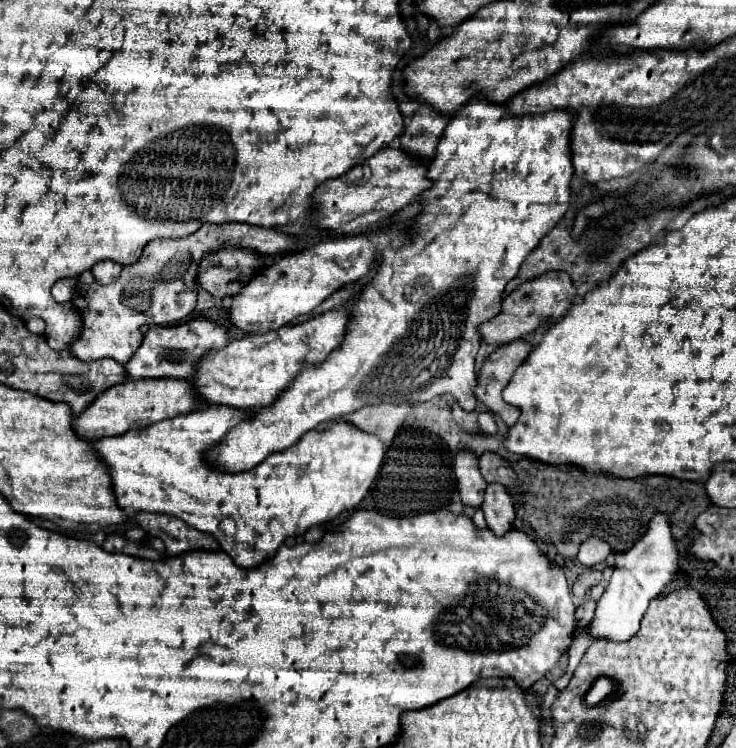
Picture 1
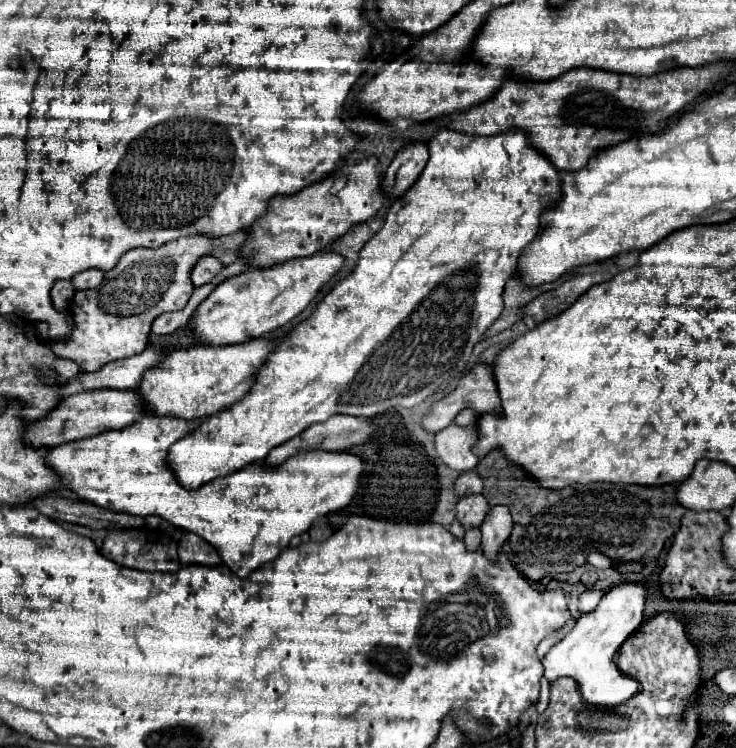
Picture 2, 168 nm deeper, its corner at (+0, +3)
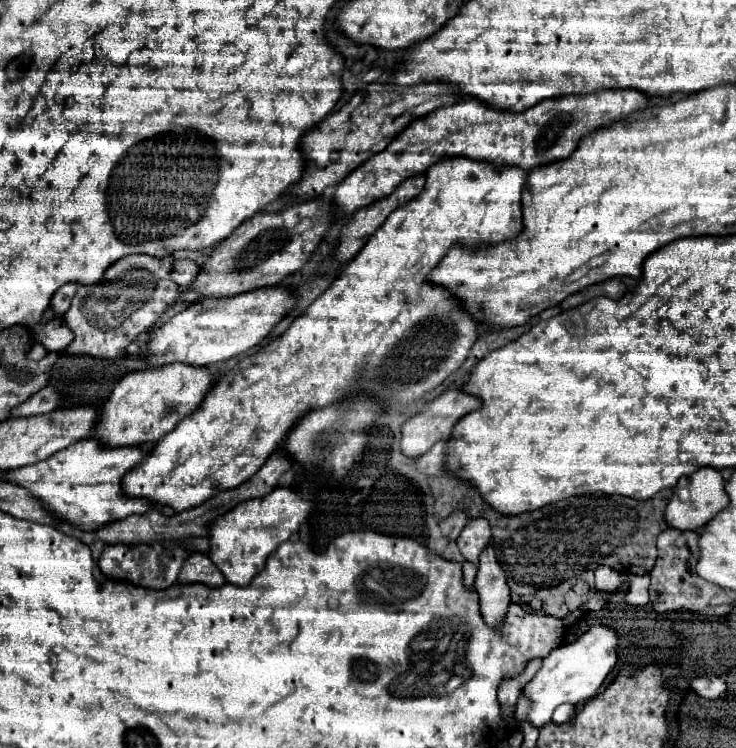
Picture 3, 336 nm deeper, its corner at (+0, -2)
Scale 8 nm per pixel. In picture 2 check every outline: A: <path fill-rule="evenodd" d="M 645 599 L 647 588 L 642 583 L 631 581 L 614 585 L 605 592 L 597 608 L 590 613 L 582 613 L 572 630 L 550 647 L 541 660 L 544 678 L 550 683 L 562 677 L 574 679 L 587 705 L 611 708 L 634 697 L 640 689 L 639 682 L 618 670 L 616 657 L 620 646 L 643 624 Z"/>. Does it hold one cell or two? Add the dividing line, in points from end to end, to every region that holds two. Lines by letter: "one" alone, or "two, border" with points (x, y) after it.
A: one

